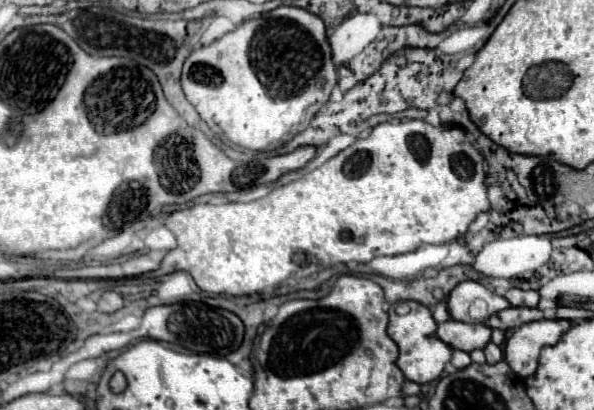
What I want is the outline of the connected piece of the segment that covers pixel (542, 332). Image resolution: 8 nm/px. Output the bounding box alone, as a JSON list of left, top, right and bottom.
[505,320,569,378]

